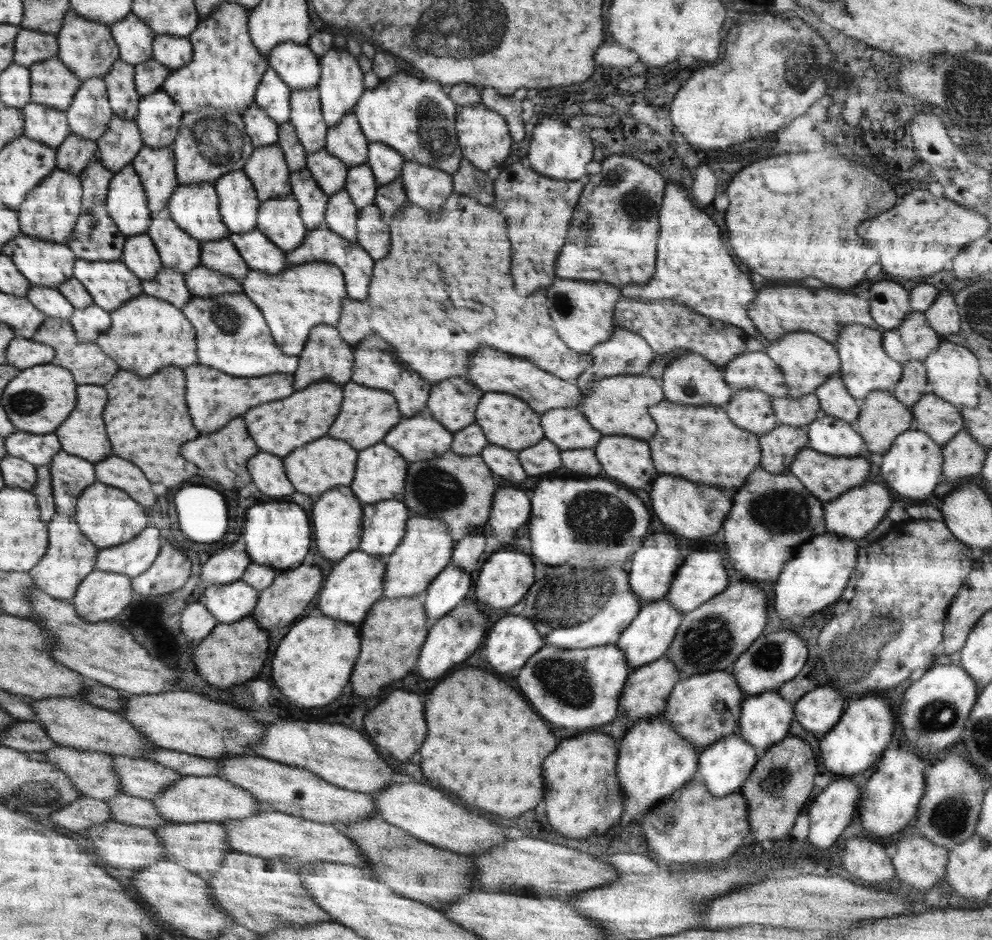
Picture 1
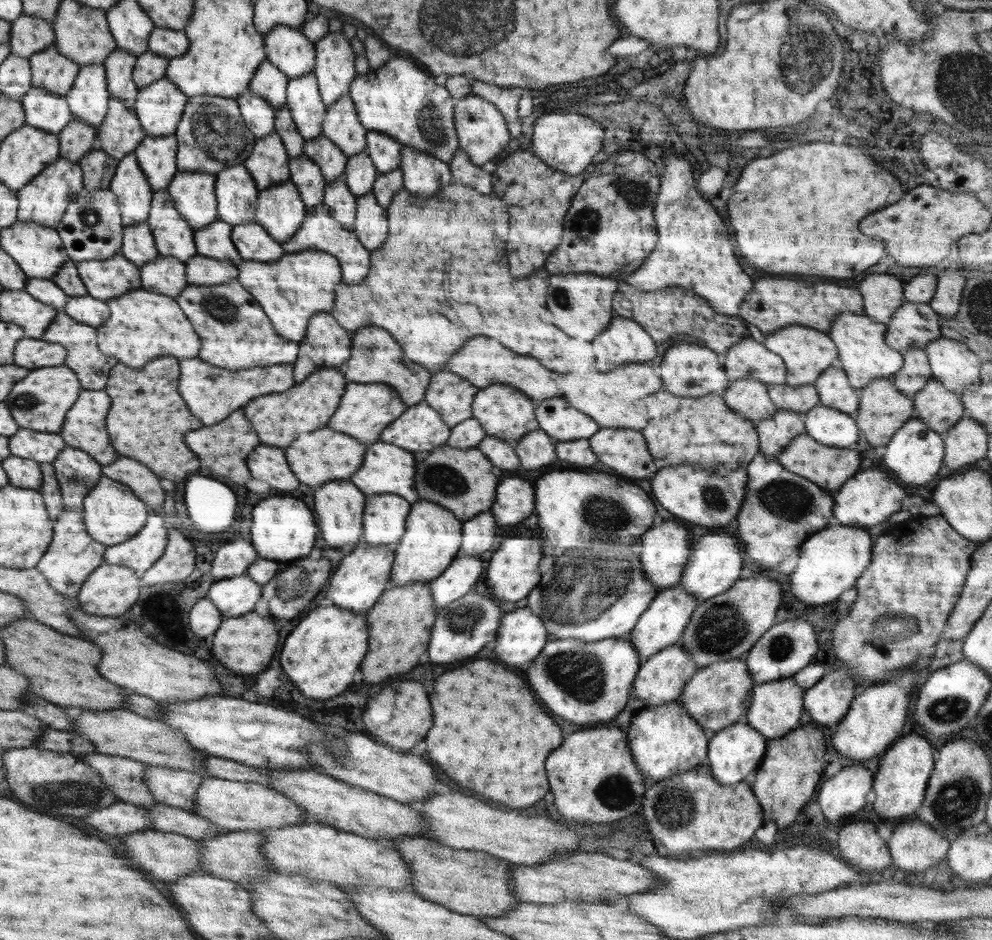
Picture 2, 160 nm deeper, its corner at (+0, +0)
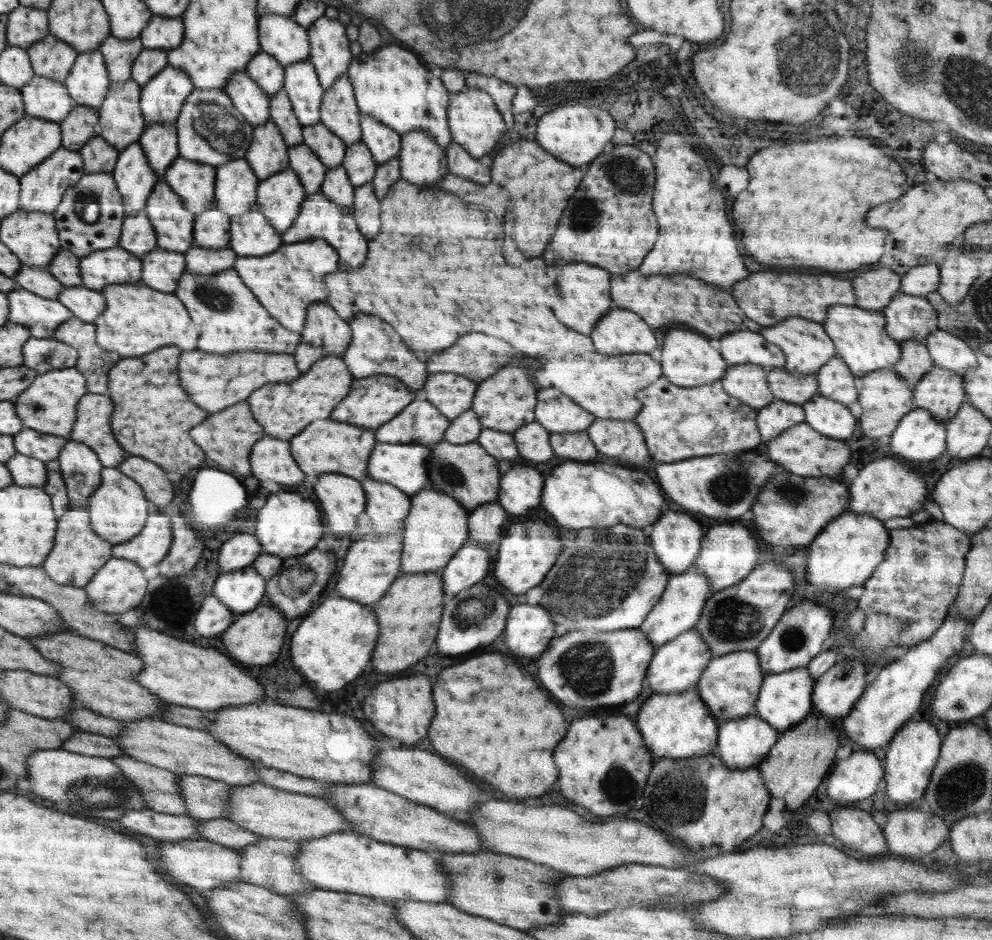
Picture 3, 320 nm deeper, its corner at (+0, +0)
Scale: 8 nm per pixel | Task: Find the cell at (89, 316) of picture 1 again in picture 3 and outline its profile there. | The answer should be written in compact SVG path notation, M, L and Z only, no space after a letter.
M84 285L66 287L61 294L58 300L62 300L62 304L74 313L74 317L87 323L93 323L106 308L104 296L97 290L86 288Z

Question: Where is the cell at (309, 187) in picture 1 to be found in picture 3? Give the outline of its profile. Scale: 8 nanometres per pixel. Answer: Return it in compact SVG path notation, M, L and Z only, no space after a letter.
M303 142L288 147L289 169L302 180L306 196L313 195L324 186L325 176L328 174L326 164L317 156L308 145Z

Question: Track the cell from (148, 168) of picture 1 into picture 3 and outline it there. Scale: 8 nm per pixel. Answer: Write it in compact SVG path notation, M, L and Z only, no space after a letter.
M148 123L137 142L141 144L152 172L158 176L158 181L164 181L164 174L180 158L176 124Z

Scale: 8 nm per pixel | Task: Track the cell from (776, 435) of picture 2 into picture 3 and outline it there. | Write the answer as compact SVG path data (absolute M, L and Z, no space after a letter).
M776 398L764 408L757 409L757 427L764 444L778 436L778 433L804 420L805 412L801 405Z

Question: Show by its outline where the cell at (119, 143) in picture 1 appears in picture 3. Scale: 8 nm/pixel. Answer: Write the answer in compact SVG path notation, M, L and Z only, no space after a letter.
M132 79L112 83L105 102L98 108L98 136L107 140L118 152L136 143L148 126L148 121L141 111L141 89L142 86Z

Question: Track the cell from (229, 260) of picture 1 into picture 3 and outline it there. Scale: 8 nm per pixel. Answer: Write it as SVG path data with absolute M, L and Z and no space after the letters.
M216 199L204 212L196 214L196 226L193 228L196 246L211 249L228 247L231 239L229 217L217 207Z

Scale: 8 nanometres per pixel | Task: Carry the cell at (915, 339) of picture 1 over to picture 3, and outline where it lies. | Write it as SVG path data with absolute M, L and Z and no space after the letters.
M898 292L882 309L886 319L886 334L892 340L923 341L932 334L937 325L937 310L921 296Z

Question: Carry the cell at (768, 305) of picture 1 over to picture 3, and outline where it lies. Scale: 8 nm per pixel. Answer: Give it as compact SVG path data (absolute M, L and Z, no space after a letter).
M756 272L744 280L734 283L731 295L736 299L742 312L754 322L769 327L785 318L799 316L817 323L826 320L828 306L854 306L855 294L850 280L840 280L834 276L800 276L800 274L776 274L776 272Z

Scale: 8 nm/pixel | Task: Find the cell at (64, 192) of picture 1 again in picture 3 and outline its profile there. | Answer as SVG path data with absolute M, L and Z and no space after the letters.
M65 147L58 148L44 163L40 163L33 171L26 172L20 179L20 210L53 214L64 192L80 181L84 174L84 160L80 152Z

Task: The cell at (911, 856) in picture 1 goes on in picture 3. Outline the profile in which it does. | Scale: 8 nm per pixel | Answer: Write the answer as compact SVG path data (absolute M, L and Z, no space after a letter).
M898 810L889 812L882 829L892 856L922 858L949 838L949 828L930 812Z

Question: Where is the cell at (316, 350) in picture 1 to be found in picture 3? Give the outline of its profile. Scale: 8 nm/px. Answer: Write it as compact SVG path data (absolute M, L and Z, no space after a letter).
M326 300L309 307L308 318L301 332L301 342L293 352L302 374L318 360L328 355L339 355L352 342L352 326Z

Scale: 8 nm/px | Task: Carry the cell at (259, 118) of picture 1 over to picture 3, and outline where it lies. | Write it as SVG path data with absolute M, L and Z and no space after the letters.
M246 70L237 72L230 78L224 86L224 92L232 98L242 116L254 127L270 119L270 97L248 76Z

